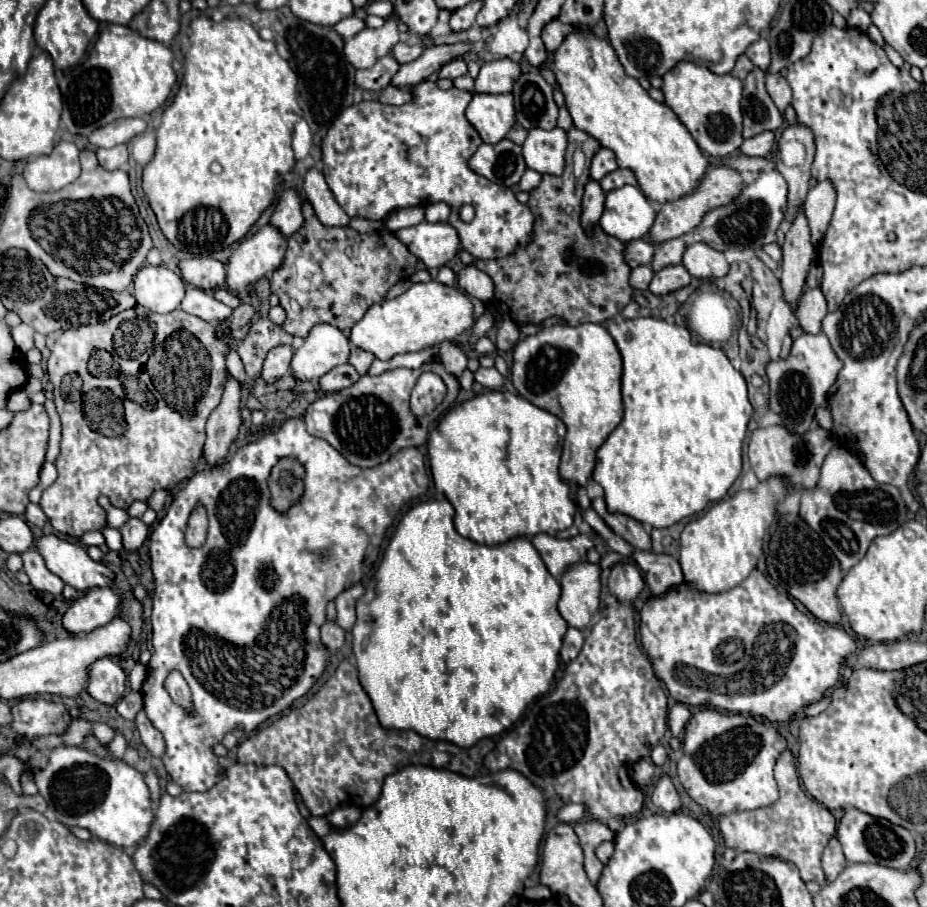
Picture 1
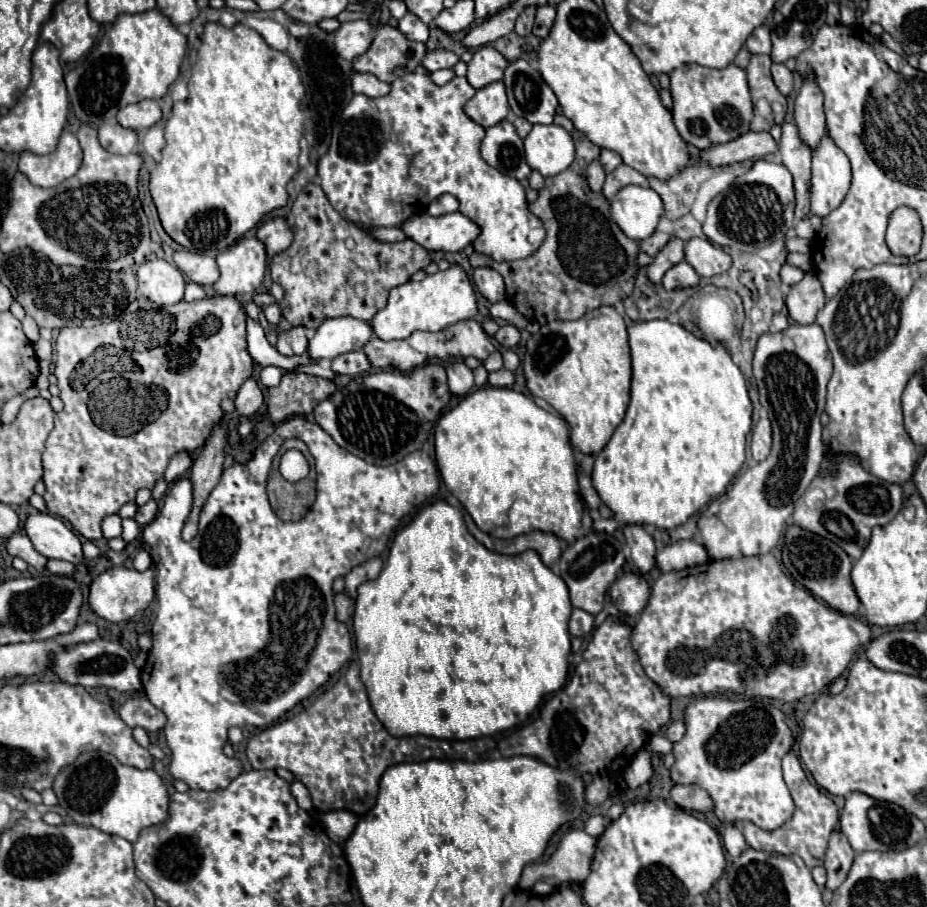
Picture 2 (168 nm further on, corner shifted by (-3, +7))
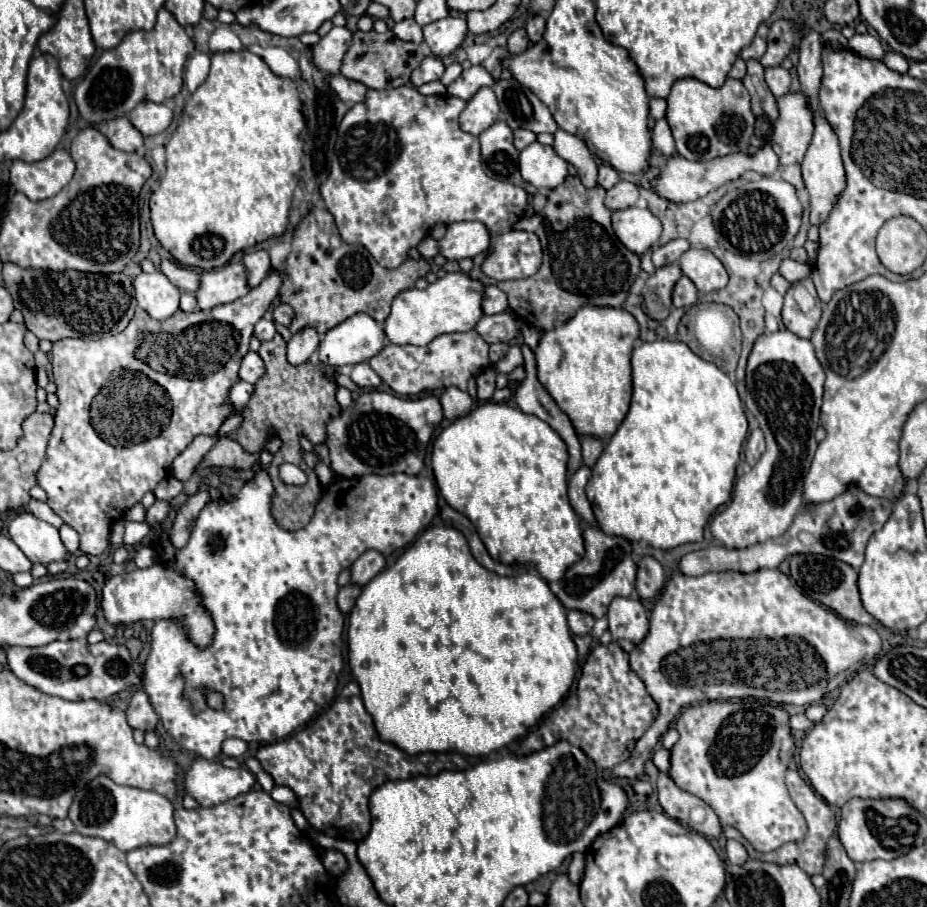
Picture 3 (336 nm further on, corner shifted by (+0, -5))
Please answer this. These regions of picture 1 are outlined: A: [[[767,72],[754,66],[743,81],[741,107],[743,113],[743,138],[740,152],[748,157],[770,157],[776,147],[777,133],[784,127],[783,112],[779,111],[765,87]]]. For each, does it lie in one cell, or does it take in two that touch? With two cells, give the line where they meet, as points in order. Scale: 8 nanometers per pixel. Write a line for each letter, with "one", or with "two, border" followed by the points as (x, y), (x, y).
A: two, border (776, 133), (771, 130), (763, 130), (744, 139)

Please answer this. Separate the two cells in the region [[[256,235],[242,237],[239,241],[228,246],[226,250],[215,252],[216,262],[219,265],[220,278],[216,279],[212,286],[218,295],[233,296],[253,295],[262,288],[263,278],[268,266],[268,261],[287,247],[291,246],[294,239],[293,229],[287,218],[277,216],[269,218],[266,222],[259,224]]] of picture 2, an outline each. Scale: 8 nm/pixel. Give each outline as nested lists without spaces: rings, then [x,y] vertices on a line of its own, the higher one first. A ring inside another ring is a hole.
[[[281,216],[269,218],[269,220],[262,222],[259,226],[256,237],[267,248],[269,260],[274,254],[279,254],[279,252],[283,252],[283,250],[287,250],[287,247],[291,246],[294,233],[287,218]]]
[[[256,235],[242,237],[226,250],[215,252],[220,278],[212,286],[218,295],[253,295],[262,288],[268,266],[267,248]]]

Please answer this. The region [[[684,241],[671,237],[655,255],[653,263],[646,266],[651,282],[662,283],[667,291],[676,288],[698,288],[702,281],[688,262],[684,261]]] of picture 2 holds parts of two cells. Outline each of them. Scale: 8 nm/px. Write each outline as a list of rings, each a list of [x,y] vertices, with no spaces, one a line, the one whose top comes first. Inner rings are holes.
[[[671,237],[667,244],[655,255],[653,263],[646,266],[651,282],[662,283],[663,275],[678,262],[684,261],[684,241]]]
[[[681,261],[672,266],[662,278],[662,286],[664,290],[671,291],[676,288],[698,288],[702,281],[688,262]]]

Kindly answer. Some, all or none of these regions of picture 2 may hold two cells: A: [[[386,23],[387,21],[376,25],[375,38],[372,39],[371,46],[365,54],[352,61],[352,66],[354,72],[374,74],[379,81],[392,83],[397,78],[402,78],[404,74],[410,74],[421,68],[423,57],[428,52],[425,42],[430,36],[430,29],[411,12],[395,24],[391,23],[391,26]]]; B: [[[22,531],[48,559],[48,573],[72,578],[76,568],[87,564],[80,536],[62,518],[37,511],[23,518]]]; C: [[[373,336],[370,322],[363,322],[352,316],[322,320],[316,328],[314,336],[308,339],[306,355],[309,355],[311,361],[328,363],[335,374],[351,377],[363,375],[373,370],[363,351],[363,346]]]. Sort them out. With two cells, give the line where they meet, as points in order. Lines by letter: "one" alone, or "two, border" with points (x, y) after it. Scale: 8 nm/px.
A: two, border (395, 24), (408, 38), (424, 43)
B: two, border (48, 559), (65, 559), (77, 567)
C: two, border (362, 349), (341, 353), (328, 363)

